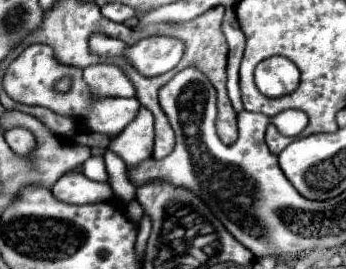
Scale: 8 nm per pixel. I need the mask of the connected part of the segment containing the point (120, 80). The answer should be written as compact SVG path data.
M99 63L89 66L83 70L83 81L93 97L135 97L131 81L115 65Z

